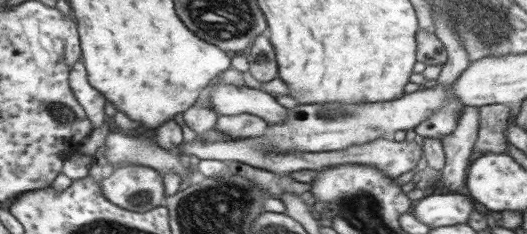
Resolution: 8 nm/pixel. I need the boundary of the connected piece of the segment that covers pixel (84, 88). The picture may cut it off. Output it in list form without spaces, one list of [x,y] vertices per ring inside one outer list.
[[[83,60],[72,67],[71,86],[77,101],[84,107],[89,120],[95,127],[104,125],[106,121],[107,97],[89,81],[87,67]]]

